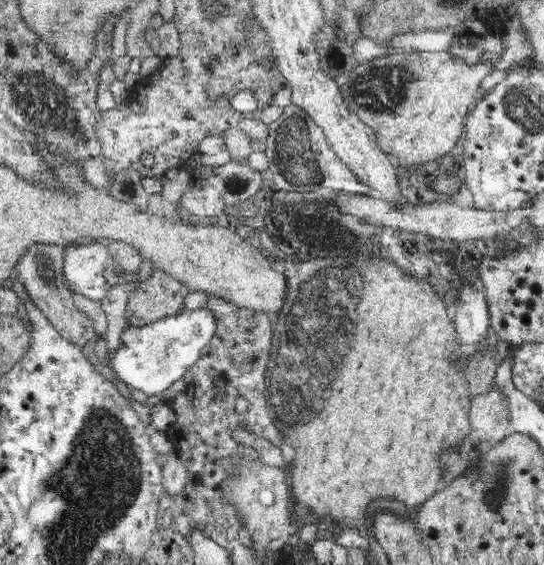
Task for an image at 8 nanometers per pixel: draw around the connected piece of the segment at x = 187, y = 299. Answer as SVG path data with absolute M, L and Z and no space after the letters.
M156 270L152 277L142 281L138 292L129 298L125 316L130 324L141 327L156 322L162 316L180 314L184 310L204 307L206 302L208 302L208 294L204 294L202 291L192 291L186 284Z

